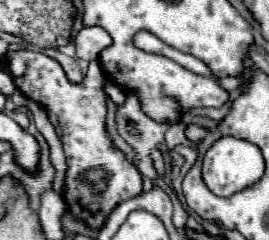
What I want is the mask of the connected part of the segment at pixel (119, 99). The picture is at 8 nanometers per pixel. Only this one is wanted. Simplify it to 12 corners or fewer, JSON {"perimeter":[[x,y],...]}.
{"perimeter":[[114,84],[104,86],[104,92],[116,106],[126,100],[120,88]]}

